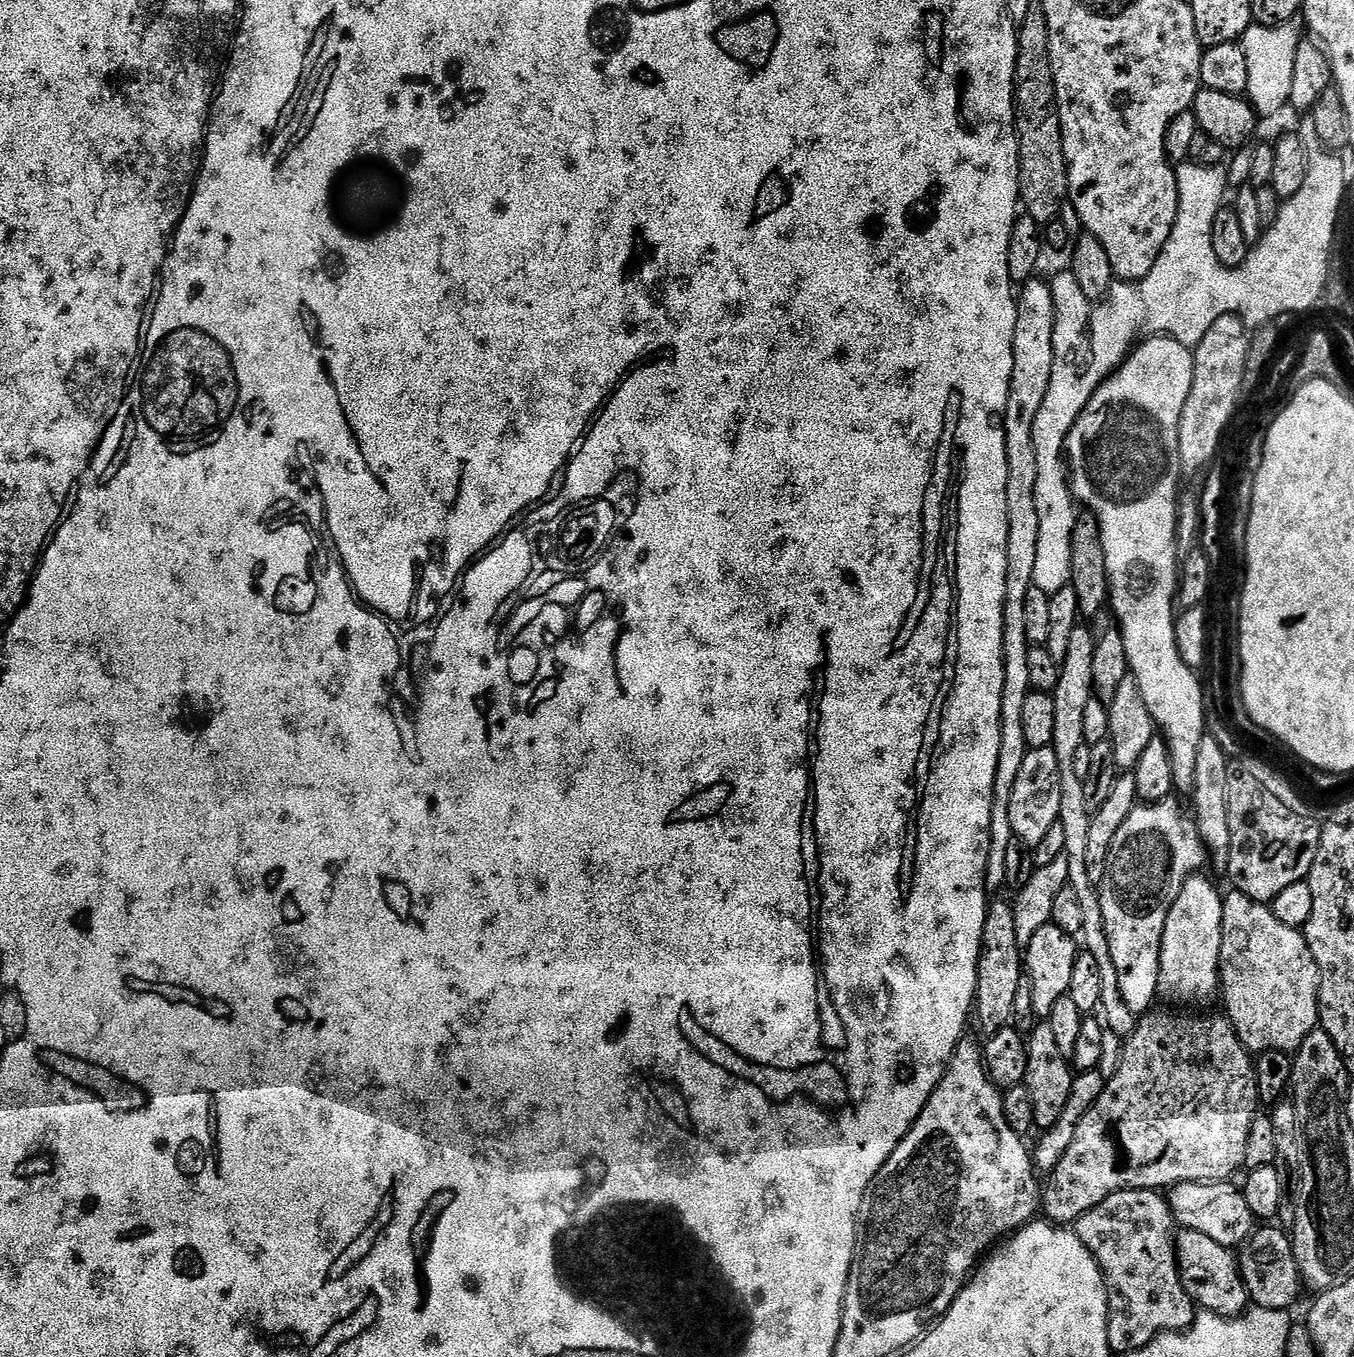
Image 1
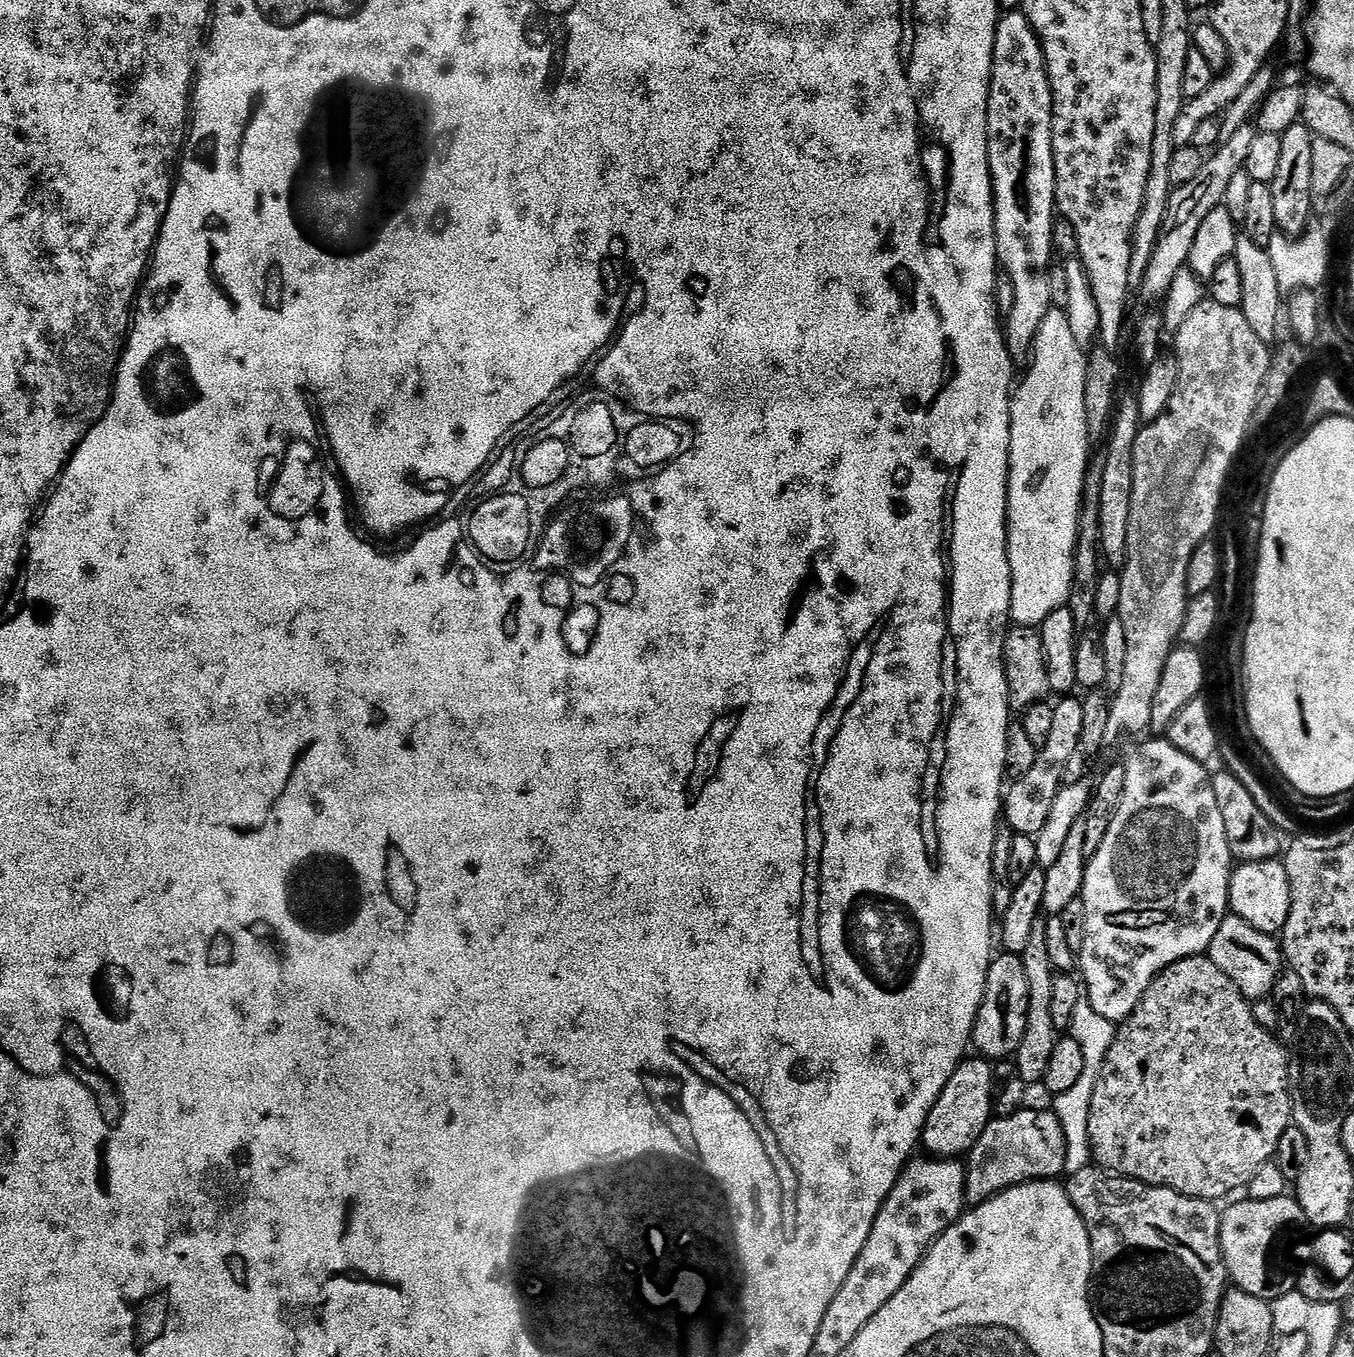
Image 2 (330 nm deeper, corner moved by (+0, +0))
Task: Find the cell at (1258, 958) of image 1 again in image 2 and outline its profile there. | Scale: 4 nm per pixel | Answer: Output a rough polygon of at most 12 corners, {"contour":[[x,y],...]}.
{"contour":[[1224,917],[1209,960],[1249,1002],[1273,995],[1276,936]]}

